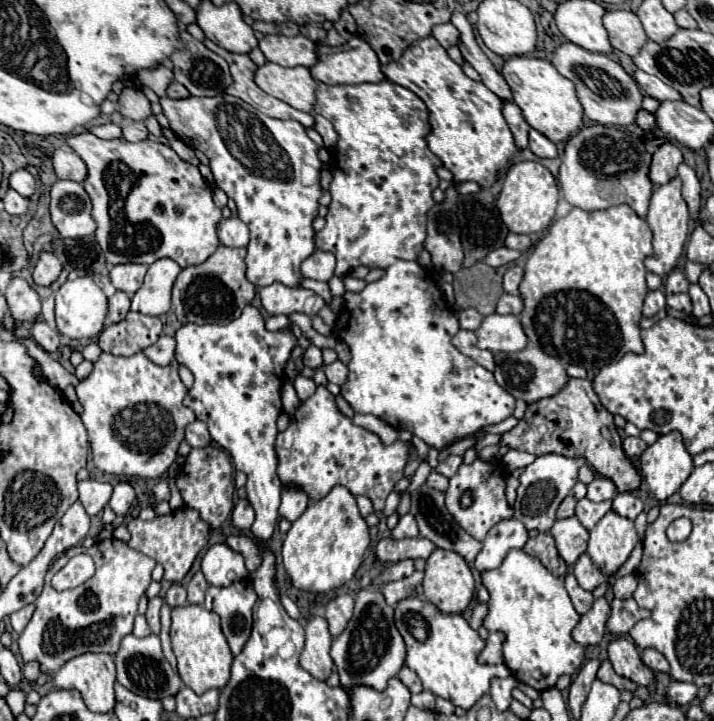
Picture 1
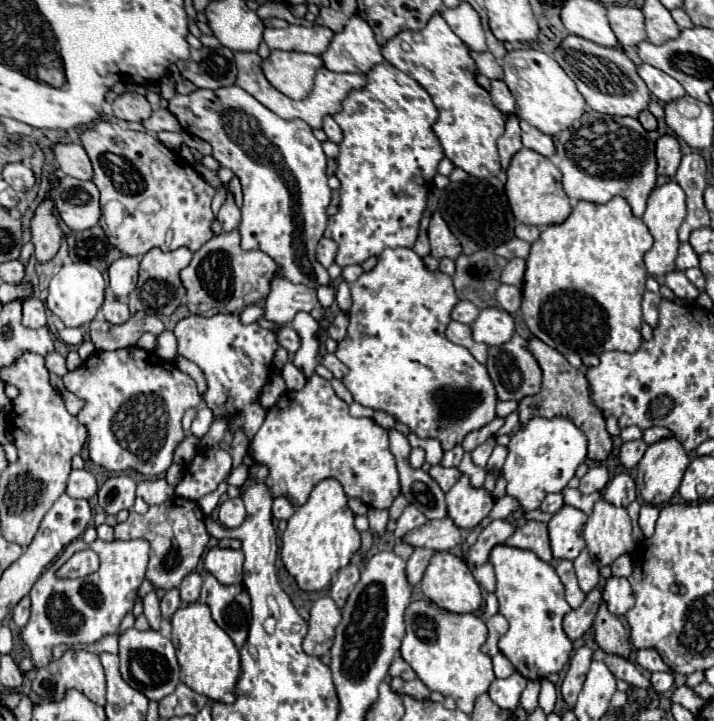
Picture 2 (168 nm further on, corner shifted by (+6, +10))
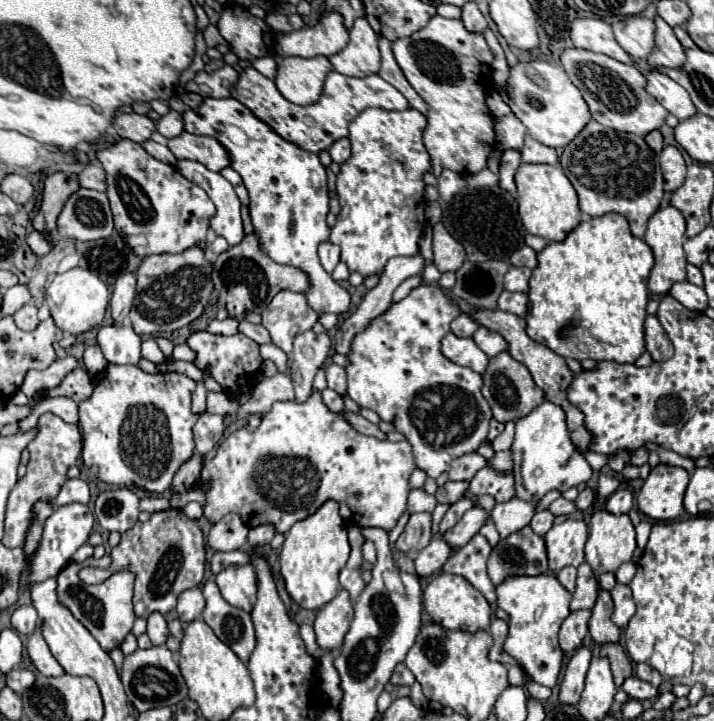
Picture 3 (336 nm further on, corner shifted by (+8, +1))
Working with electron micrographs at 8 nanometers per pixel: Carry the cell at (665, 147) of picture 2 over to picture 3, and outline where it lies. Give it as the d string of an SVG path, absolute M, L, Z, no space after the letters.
M665 145L659 155L659 165L665 177L665 191L675 191L685 179L685 159L673 145Z

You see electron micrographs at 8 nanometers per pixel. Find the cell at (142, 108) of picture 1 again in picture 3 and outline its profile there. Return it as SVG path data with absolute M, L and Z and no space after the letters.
M117 113L113 119L113 127L121 137L131 139L135 143L147 141L155 131L155 123L147 115L139 113Z

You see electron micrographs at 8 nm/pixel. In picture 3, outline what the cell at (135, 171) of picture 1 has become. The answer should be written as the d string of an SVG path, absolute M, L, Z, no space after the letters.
M129 139L97 151L97 159L107 175L105 185L115 231L133 253L147 257L155 253L181 253L191 247L205 249L215 205L201 187L187 181L177 167L151 157L139 143Z

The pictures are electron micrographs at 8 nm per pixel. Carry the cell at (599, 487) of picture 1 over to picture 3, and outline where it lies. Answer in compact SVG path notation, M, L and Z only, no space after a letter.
M585 487L585 489L579 493L579 497L575 499L575 505L577 505L579 511L587 511L593 503L595 503L595 491L593 491L591 487Z

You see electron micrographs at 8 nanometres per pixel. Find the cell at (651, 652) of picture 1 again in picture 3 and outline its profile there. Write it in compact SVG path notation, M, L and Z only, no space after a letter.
M637 663L635 675L637 675L639 679L643 679L643 681L647 681L647 683L655 685L655 687L659 687L659 685L661 685L661 681L663 681L663 677L661 677L661 675L651 667L651 665L647 665L647 663Z

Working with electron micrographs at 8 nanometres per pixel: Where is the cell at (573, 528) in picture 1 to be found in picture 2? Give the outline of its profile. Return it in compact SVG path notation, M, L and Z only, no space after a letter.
M563 506L557 514L553 514L549 520L549 538L555 560L575 560L579 556L579 552L585 548L585 522L587 516L573 506Z

